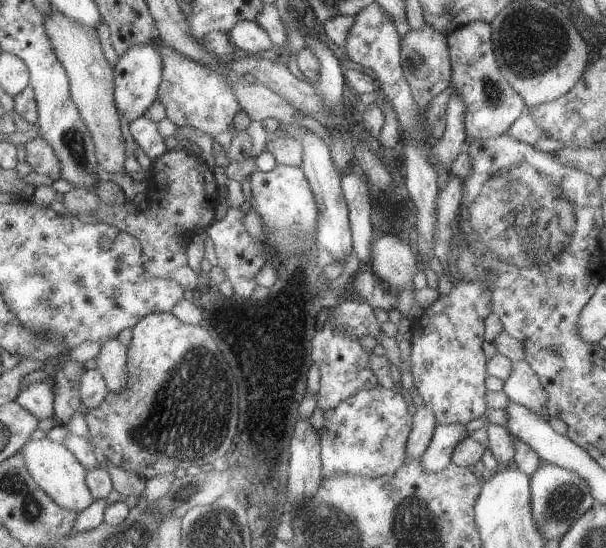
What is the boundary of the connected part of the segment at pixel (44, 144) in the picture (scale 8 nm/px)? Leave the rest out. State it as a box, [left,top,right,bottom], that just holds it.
[26,134,64,181]

